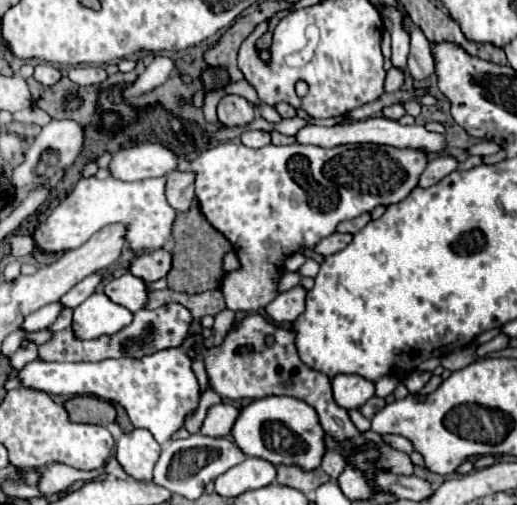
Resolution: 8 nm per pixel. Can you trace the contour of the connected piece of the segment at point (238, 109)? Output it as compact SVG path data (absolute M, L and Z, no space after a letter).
M225 95L217 105L217 117L225 127L247 127L255 119L255 107L239 95Z

